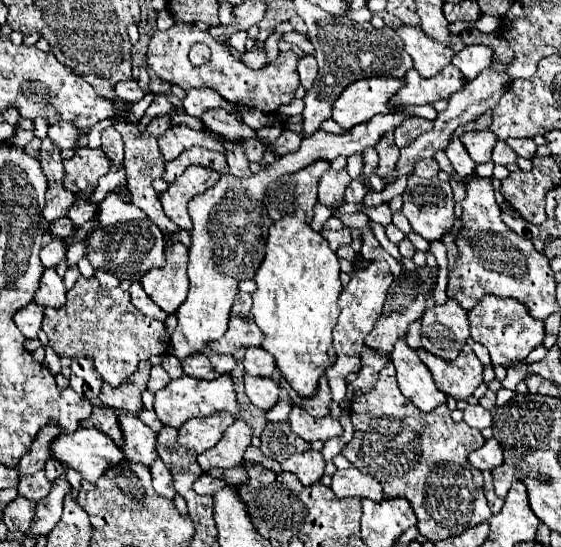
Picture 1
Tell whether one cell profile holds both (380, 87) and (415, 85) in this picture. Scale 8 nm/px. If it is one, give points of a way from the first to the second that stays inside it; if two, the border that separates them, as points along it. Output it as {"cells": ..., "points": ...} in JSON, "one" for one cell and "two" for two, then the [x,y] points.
{"cells":"two","points":[[396,107],[390,107],[388,103],[393,99],[393,96],[404,86],[403,79]]}

